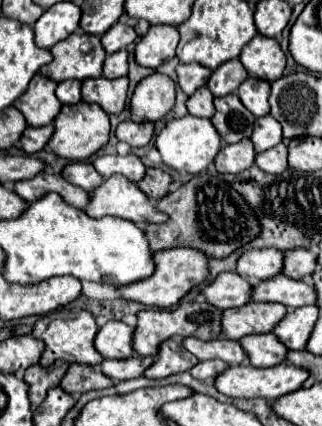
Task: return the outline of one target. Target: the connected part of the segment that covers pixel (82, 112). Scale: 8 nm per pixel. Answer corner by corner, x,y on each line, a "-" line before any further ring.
79,102
71,106
61,106
61,112
53,120
55,134
49,140
49,148
67,160
87,160
109,140
109,116
97,106
89,102

